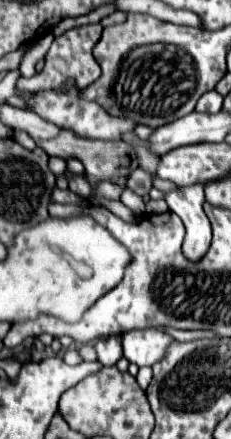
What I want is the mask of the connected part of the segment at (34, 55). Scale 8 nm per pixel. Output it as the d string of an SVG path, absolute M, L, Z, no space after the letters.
M46 34L24 55L20 64L22 76L29 78L36 74L35 66L40 60L44 59L54 38L53 34Z

